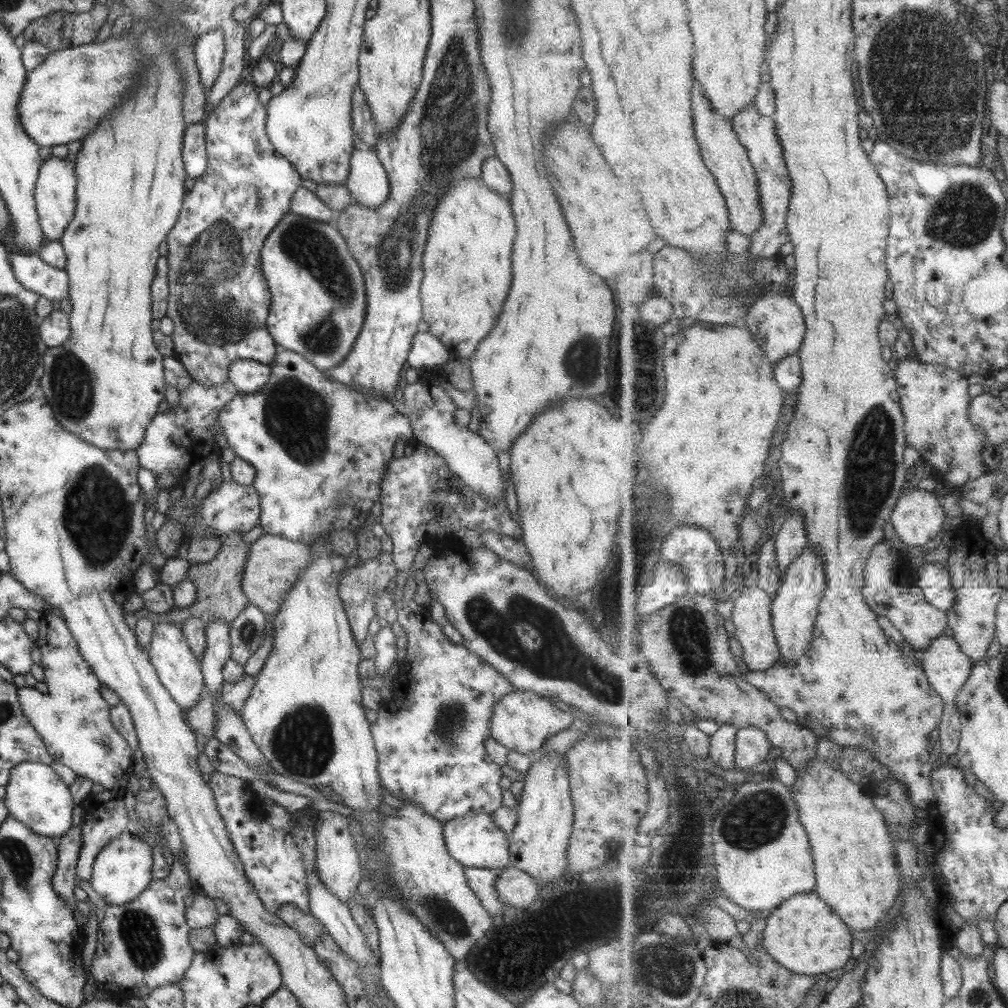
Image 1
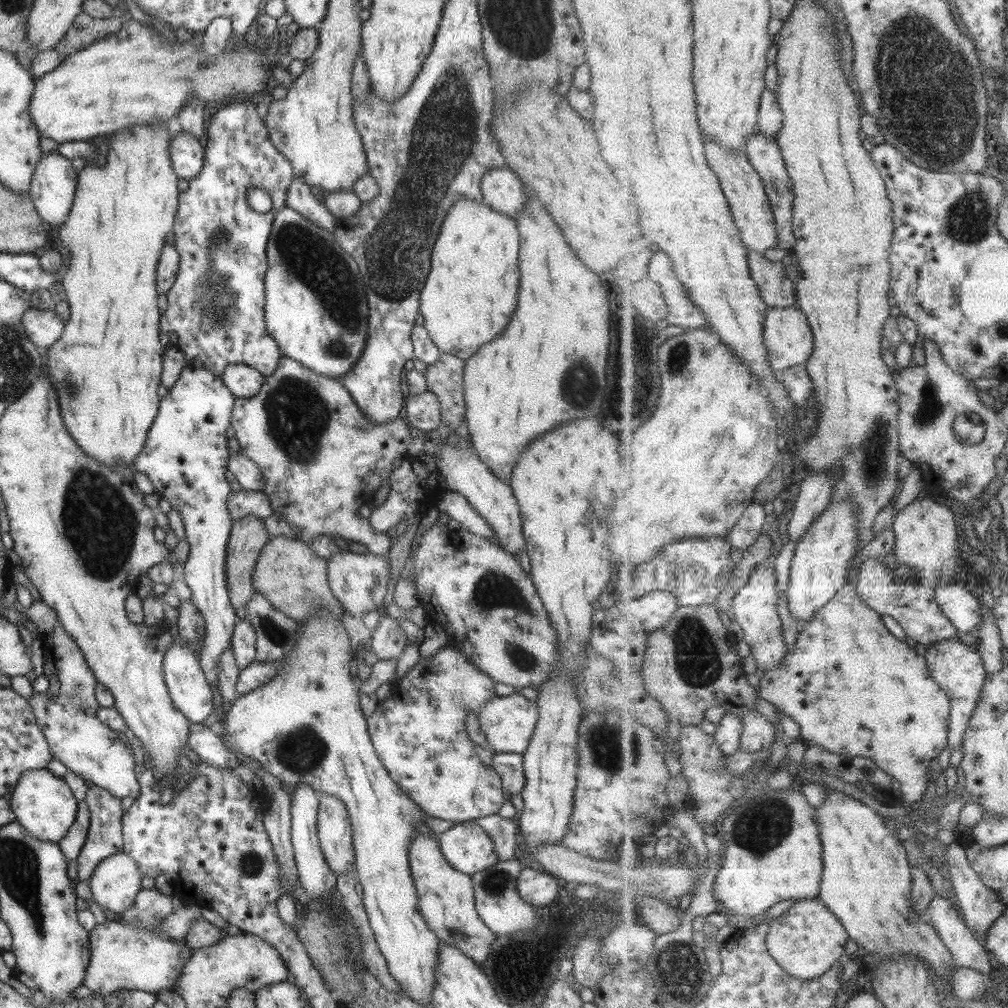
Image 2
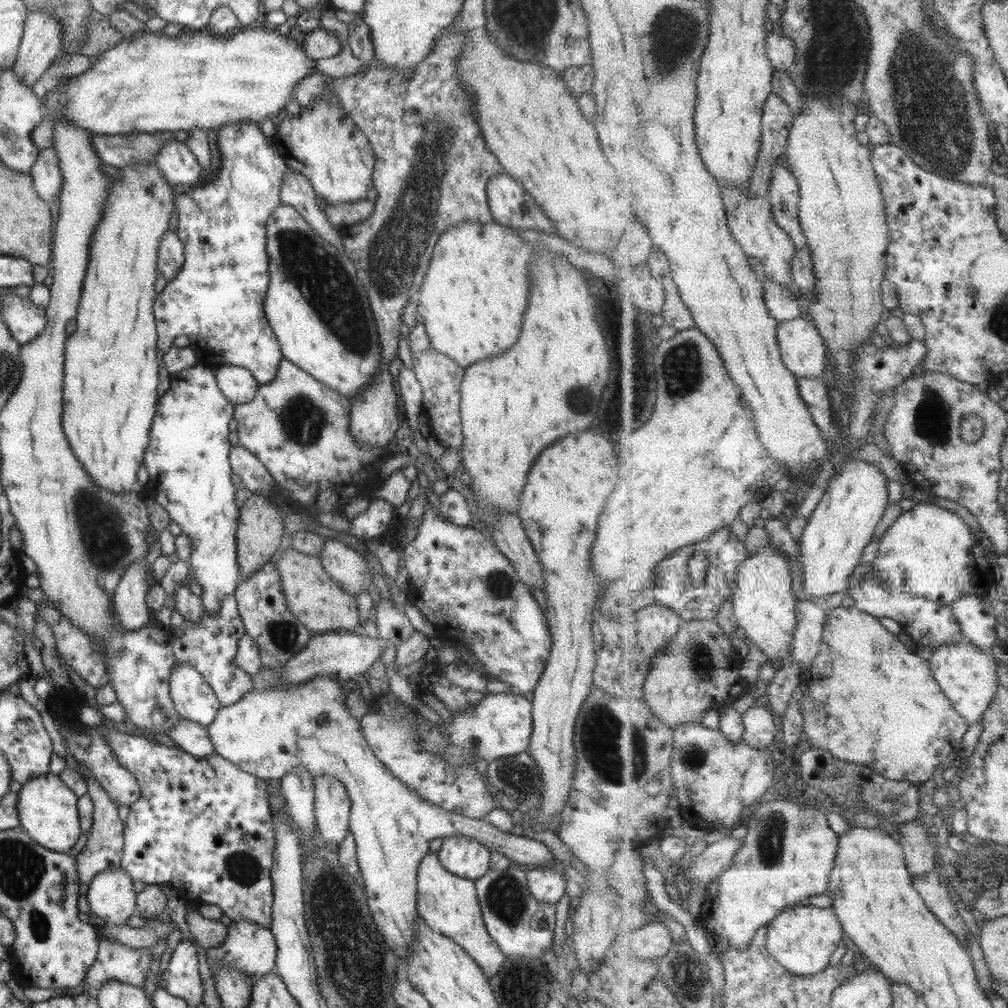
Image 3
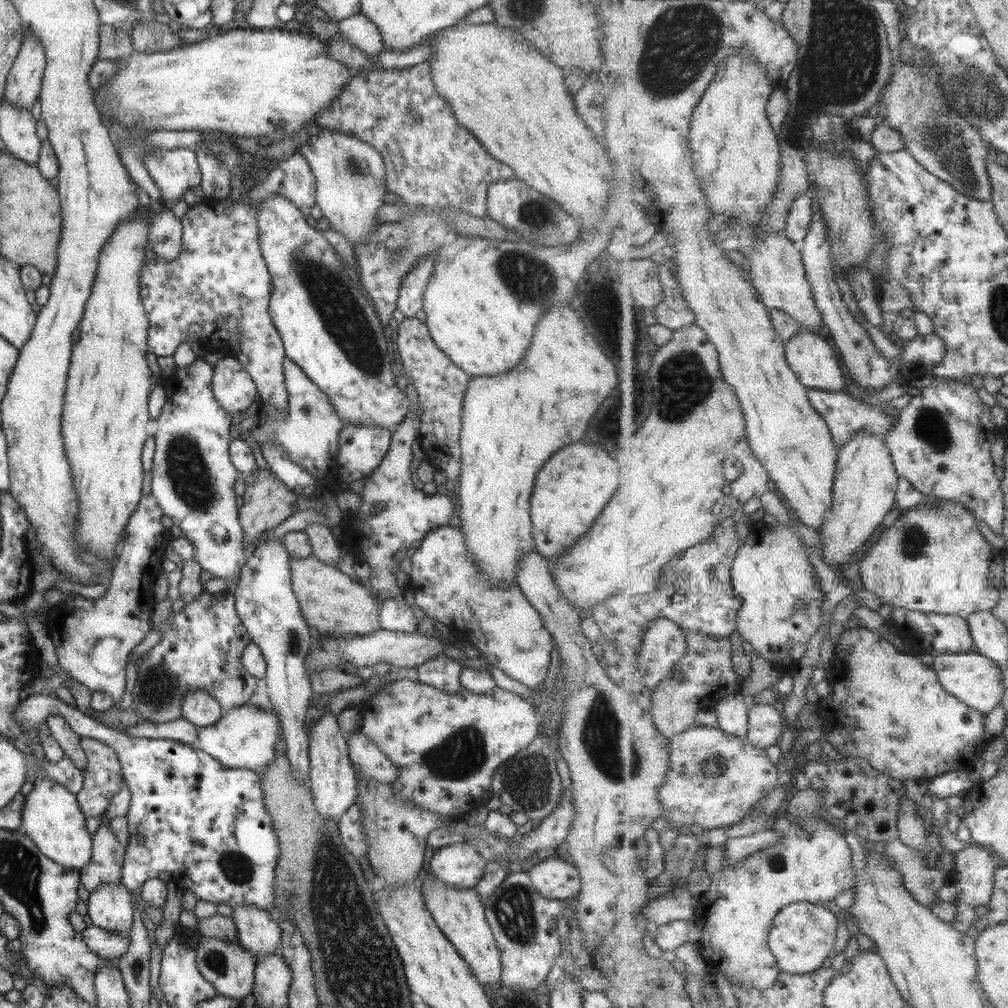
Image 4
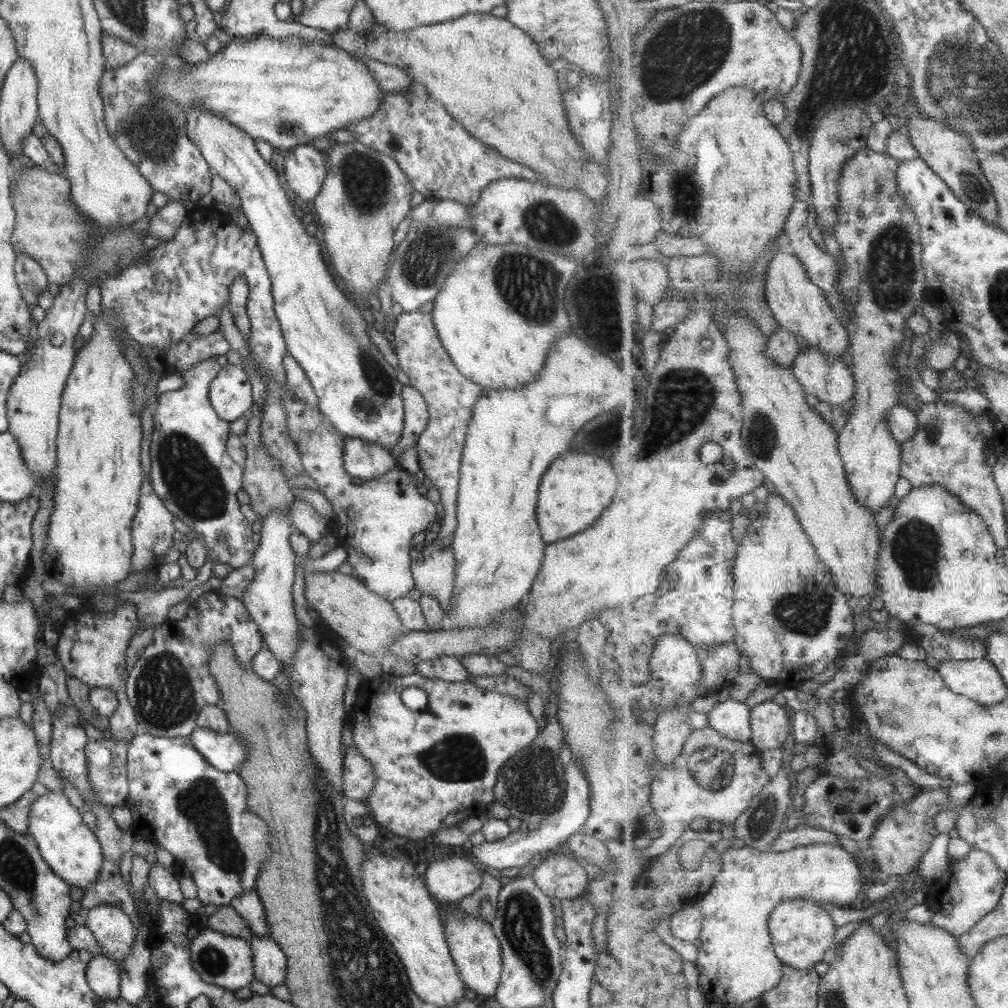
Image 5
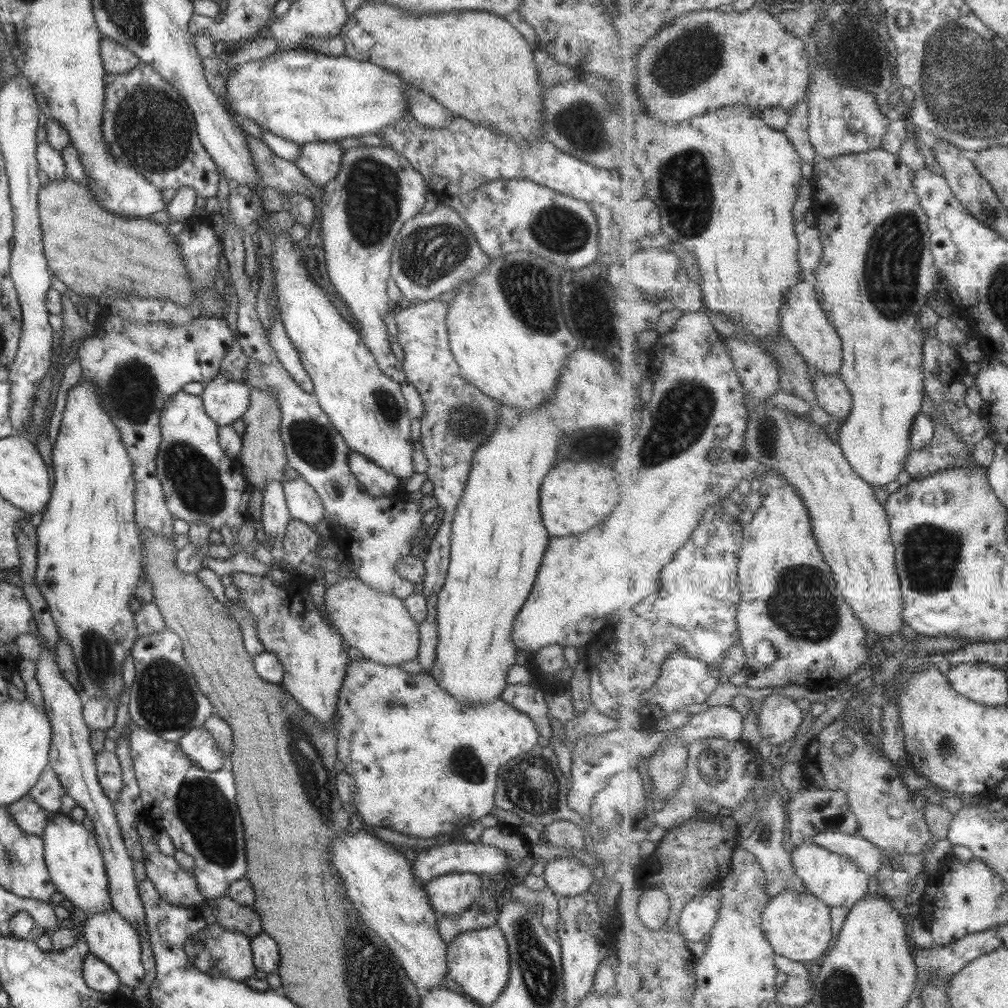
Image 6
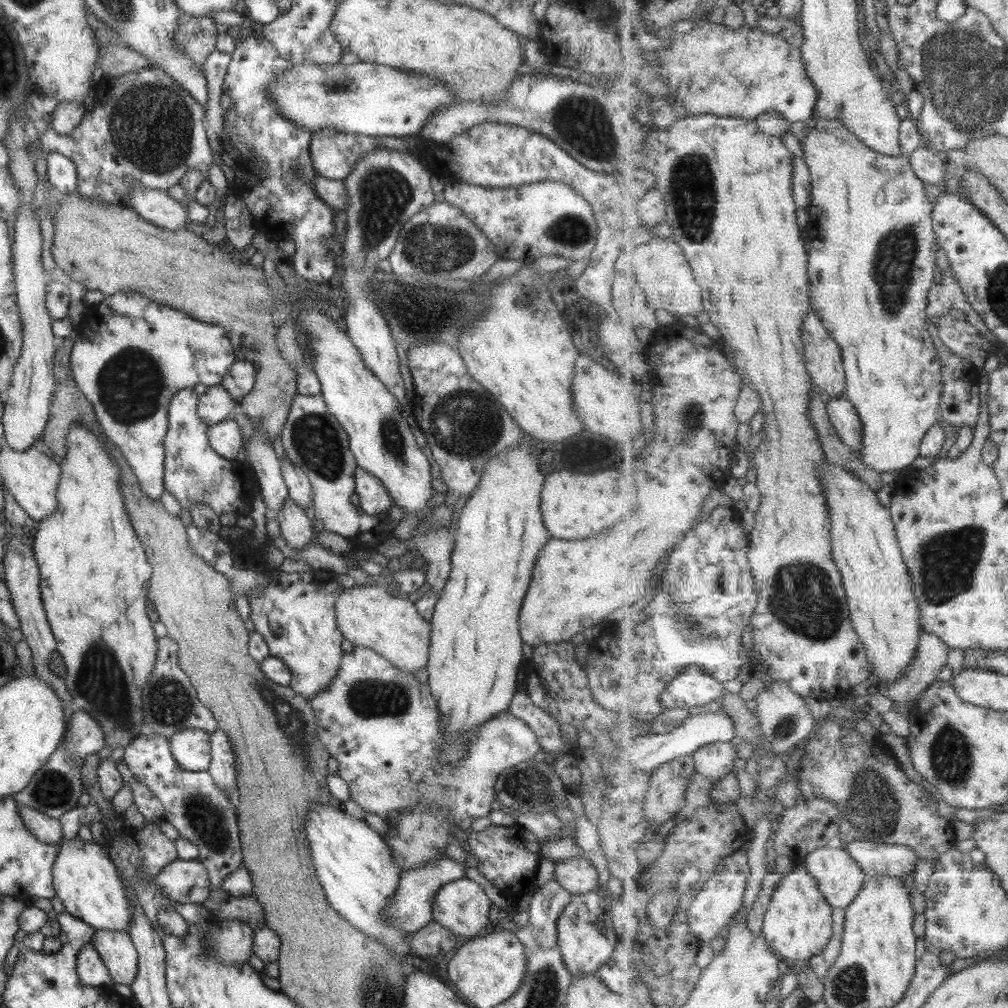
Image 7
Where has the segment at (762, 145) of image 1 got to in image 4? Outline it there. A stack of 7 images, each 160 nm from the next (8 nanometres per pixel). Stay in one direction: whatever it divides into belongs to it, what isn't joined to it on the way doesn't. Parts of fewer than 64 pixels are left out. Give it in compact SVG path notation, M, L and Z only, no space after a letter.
M801 194L789 210L785 234L795 244L802 244L812 228L814 215L812 200L809 194Z

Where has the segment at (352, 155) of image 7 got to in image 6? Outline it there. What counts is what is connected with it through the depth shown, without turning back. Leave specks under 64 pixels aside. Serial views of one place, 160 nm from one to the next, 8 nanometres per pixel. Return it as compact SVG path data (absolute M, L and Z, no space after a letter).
M336 141L303 143L292 163L315 187L323 187L336 175L342 152Z

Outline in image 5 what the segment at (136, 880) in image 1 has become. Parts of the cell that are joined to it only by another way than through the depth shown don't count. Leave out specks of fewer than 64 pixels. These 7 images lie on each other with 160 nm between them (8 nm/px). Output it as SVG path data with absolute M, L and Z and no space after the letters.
M103 903L84 912L87 927L100 944L104 957L120 964L130 949L134 926L131 919L118 906Z

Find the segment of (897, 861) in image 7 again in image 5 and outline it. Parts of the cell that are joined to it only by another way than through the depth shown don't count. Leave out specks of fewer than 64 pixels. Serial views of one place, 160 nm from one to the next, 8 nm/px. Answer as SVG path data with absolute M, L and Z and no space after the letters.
M801 826L781 834L772 844L772 850L775 852L786 851L798 846L824 842L840 844L840 842L838 842L838 835L835 834L835 832L819 827Z

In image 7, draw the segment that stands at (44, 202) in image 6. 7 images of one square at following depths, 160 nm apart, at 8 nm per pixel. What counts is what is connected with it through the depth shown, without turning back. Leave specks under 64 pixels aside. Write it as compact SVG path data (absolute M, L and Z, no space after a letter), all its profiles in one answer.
M69 193L65 196L59 196L60 201L58 207L52 212L52 224L53 224L53 239L51 240L51 245L49 247L49 252L53 262L57 265L57 268L60 268L71 280L75 280L82 284L86 290L99 290L104 296L110 296L116 292L136 292L145 298L148 298L151 302L156 302L163 306L182 311L187 314L188 317L197 319L199 322L209 323L220 327L225 332L225 335L230 340L232 344L233 354L237 359L248 360L256 370L254 385L252 389L243 396L240 400L239 405L241 410L245 413L245 416L249 418L252 426L258 426L263 432L268 441L272 442L275 440L275 436L281 432L284 422L286 421L290 402L292 396L295 394L296 390L296 372L292 369L292 366L289 366L280 355L280 352L276 347L276 337L277 329L275 325L271 322L271 317L269 316L270 306L274 303L274 296L270 294L270 286L266 284L265 277L262 273L261 267L253 267L249 263L248 254L241 252L236 252L235 250L227 251L222 248L218 248L216 244L212 245L204 241L199 235L186 230L186 229L177 229L177 230L167 230L161 227L153 226L148 222L145 222L141 217L138 216L136 212L133 212L129 208L121 208L117 205L111 205L109 203L89 200L88 198L83 198L80 195L75 193Z

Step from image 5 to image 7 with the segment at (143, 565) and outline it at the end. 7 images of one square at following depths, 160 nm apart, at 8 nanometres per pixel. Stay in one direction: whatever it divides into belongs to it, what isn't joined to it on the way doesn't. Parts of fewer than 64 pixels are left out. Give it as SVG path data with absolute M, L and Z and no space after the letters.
M128 290L128 292L116 292L110 296L104 296L103 299L97 303L97 308L91 306L87 314L89 314L89 324L87 324L87 330L89 330L89 332L85 334L85 340L74 337L70 350L70 369L74 381L78 389L83 393L85 400L89 401L89 404L92 406L96 423L101 427L102 433L119 449L121 456L126 460L134 478L137 479L137 484L141 492L149 498L149 500L158 500L165 491L162 485L164 436L167 430L168 404L170 403L171 397L177 391L195 386L196 384L202 384L206 387L220 384L229 365L235 360L232 344L222 328L209 323L199 322L197 319L188 317L188 315L182 311L174 310L157 304L156 302L151 302L148 298L136 292L131 292L130 290Z

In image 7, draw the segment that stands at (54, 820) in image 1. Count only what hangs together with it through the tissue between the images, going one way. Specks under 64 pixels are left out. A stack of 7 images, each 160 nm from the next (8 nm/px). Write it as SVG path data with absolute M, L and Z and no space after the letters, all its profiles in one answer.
M77 835L70 840L61 838L58 842L56 857L53 859L51 874L54 895L61 900L67 914L81 919L95 930L126 930L132 915L130 902L124 897L122 884L116 866L110 861L105 849L92 841L81 841Z

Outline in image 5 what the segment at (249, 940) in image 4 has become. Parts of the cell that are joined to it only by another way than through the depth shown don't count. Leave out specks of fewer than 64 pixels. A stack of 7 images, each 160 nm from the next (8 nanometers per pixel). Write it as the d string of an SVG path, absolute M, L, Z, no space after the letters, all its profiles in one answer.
M255 890L238 894L228 905L247 923L251 931L249 938L269 936L264 910Z

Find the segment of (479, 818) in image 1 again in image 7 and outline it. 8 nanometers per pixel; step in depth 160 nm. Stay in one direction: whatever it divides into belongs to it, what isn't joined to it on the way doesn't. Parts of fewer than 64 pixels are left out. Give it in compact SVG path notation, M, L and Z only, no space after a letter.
M463 876L453 882L445 883L437 889L430 903L430 918L463 941L488 930L490 927L487 920L489 902L479 884Z

